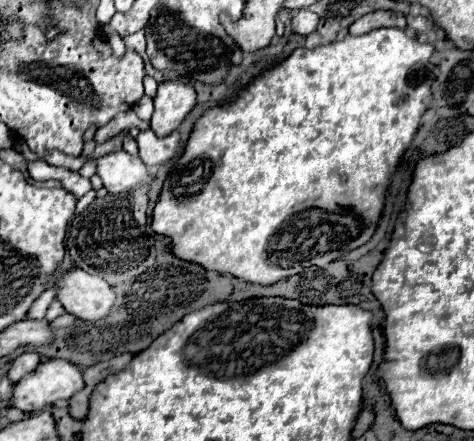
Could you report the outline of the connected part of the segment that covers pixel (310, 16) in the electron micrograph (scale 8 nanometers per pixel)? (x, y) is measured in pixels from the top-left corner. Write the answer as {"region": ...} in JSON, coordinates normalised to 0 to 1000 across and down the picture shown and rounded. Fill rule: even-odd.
{"region":[[[629,23],[620,27],[620,41],[616,41],[616,68],[624,77],[637,77],[637,82],[650,82],[667,68],[671,59],[671,36],[654,23]]]}

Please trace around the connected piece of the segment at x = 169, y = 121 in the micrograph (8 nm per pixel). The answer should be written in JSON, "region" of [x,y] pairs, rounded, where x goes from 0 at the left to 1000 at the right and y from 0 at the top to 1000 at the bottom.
{"region":[[[350,181],[333,190],[316,290],[329,299],[329,308],[354,308],[384,281],[409,236],[414,204],[401,190],[380,181]]]}

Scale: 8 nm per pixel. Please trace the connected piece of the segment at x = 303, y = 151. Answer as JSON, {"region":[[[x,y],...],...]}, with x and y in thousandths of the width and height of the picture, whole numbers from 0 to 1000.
{"region":[[[802,63],[764,82],[734,77],[726,91],[688,104],[671,104],[658,113],[620,113],[599,141],[549,163],[515,204],[502,209],[498,227],[426,254],[401,299],[384,354],[359,381],[359,395],[342,417],[333,458],[321,481],[321,522],[359,544],[359,567],[367,580],[380,580],[384,590],[405,599],[422,599],[426,608],[439,608],[447,617],[489,621],[515,639],[553,649],[633,621],[650,603],[688,603],[692,594],[705,594],[738,567],[772,553],[797,512],[810,467],[810,435],[823,417],[823,395],[831,390],[852,340],[865,331],[886,286],[890,259],[899,254],[895,222],[907,218],[911,181],[903,168],[916,154],[916,145],[907,141],[911,122],[911,100],[886,95],[844,63]]]}

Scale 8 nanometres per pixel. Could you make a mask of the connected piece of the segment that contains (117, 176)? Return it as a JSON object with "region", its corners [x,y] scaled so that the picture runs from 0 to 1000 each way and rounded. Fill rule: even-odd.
{"region":[[[241,336],[232,349],[203,358],[203,395],[215,408],[215,422],[236,440],[283,435],[291,422],[321,417],[308,372],[291,354],[274,354],[257,336]]]}

